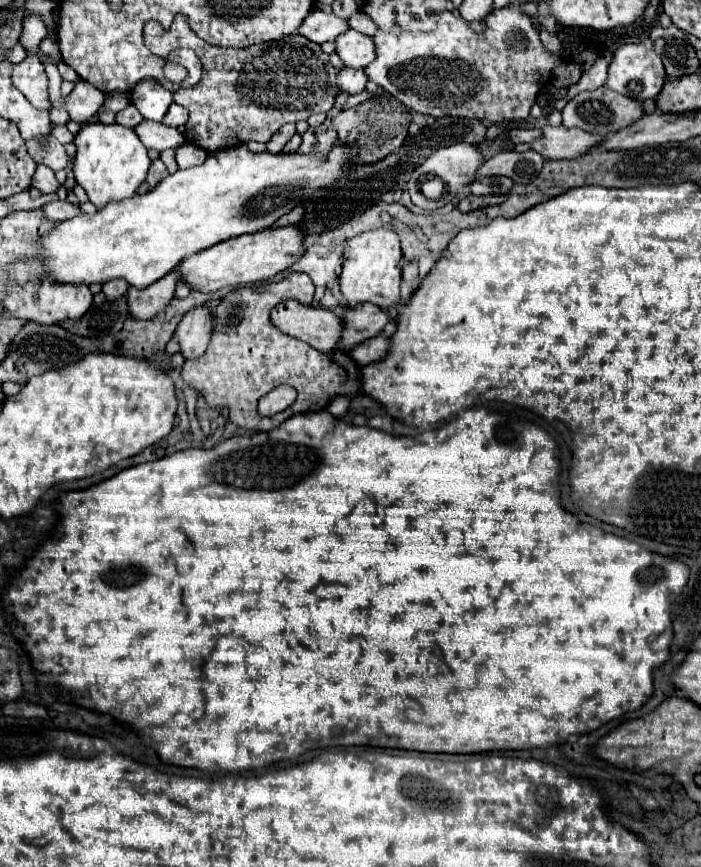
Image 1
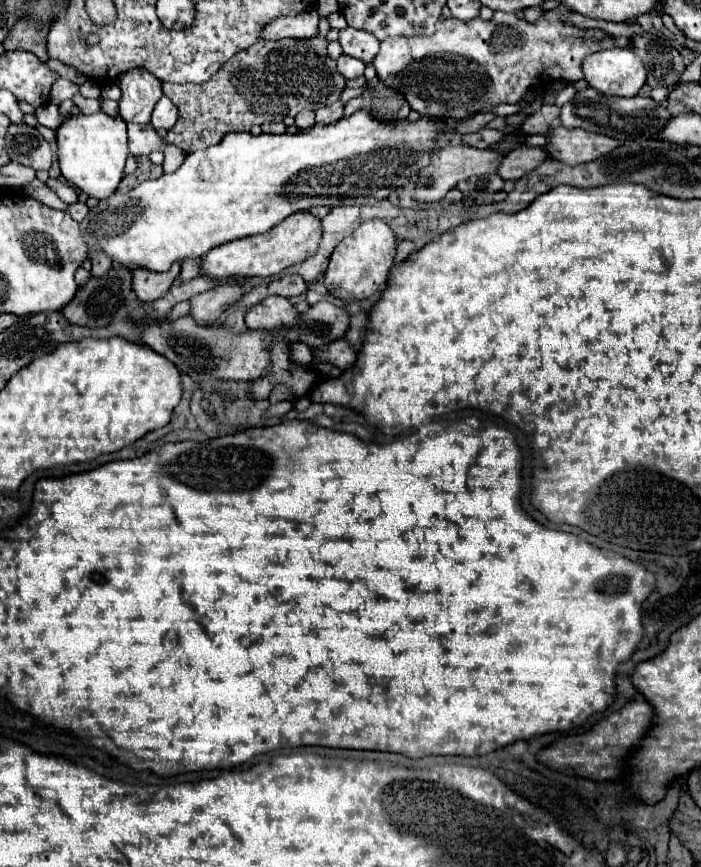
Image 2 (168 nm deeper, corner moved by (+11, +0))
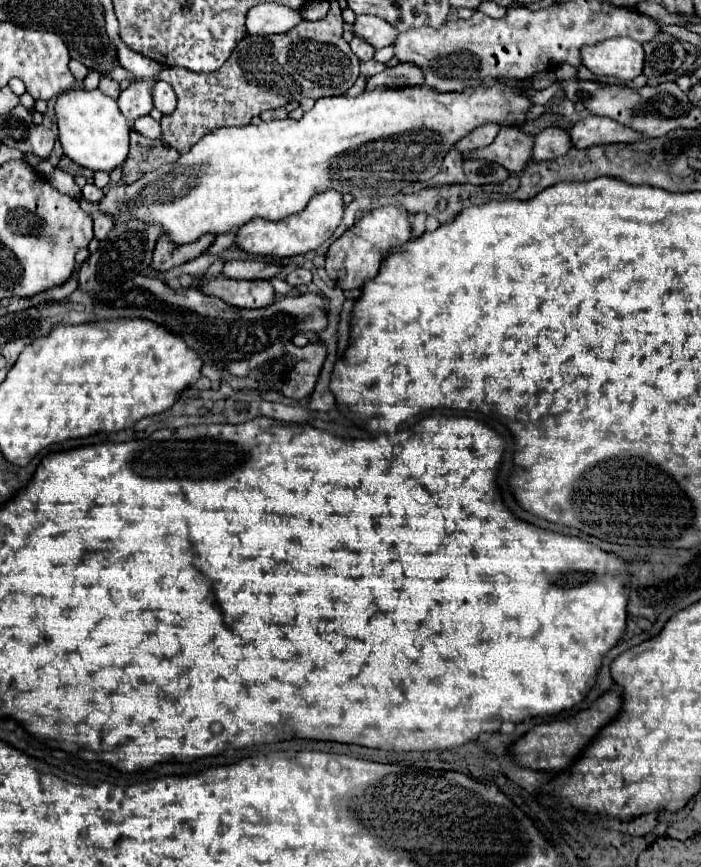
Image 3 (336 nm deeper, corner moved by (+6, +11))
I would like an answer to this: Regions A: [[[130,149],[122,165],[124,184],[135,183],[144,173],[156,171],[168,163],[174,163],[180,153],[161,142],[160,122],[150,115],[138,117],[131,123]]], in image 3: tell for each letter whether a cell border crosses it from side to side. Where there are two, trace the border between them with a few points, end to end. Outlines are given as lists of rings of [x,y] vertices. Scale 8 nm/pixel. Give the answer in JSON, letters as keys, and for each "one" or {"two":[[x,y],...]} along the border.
{"A":{"two":[[132,130],[134,129],[149,138],[159,138]]}}

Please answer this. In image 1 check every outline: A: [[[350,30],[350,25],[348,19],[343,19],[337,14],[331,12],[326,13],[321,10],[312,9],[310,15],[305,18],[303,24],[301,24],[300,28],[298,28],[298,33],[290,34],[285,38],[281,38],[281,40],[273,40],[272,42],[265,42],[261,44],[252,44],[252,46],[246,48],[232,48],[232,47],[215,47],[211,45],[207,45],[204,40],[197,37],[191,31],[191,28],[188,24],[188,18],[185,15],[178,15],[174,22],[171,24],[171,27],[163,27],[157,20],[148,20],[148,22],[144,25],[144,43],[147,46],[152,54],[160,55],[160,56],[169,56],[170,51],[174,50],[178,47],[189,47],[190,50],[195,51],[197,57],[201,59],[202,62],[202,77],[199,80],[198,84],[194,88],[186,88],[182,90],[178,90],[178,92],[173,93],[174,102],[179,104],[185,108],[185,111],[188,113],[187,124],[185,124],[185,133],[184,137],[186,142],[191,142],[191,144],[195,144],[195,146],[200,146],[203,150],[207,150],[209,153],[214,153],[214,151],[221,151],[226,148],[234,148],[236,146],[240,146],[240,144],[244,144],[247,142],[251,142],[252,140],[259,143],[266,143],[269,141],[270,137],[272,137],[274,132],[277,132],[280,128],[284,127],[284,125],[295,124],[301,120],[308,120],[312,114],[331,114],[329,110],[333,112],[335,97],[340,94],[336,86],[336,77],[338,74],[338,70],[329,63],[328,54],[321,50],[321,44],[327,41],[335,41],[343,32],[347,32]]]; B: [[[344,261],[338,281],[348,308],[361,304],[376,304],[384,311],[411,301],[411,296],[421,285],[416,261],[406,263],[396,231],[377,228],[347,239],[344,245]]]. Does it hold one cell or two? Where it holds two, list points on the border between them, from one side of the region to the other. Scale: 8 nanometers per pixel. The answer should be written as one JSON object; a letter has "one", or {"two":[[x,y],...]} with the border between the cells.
{"A":{"two":[[297,33],[309,39],[320,45]]},"B":{"two":[[405,262],[401,266],[399,287],[401,303]]}}

